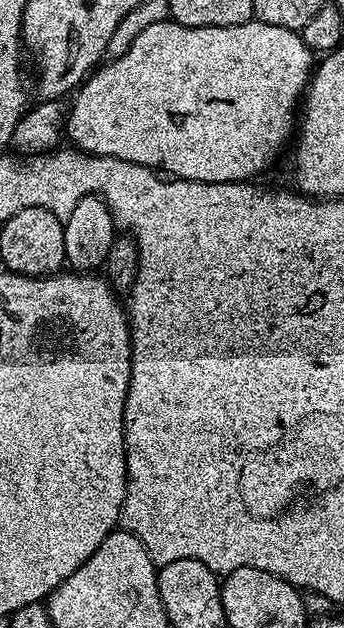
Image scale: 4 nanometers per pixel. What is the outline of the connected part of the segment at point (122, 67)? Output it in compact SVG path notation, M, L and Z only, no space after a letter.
M163 18L147 28L140 29L138 33L133 33L129 50L123 56L113 57L109 62L103 63L97 71L86 77L81 87L73 93L74 105L71 106L70 112L68 108L65 113L64 132L68 140L70 136L69 143L77 151L89 152L92 156L120 158L124 162L136 162L145 168L161 170L179 180L199 180L205 184L237 184L253 181L253 176L260 175L281 154L282 144L288 143L289 140L291 143L296 132L296 113L310 83L316 56L293 28L272 26L268 22L255 19L236 26L189 28L183 24L175 24L169 18Z

